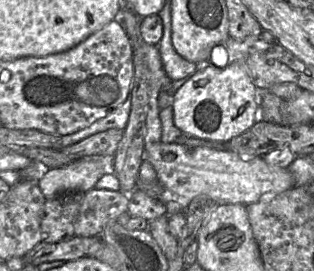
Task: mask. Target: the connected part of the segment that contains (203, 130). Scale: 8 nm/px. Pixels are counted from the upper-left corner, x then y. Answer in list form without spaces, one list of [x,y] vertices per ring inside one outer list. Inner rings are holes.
[[[228,62],[224,66],[210,64],[204,69],[197,70],[174,93],[171,107],[174,124],[183,135],[210,141],[227,142],[241,135],[260,120],[256,86],[238,63]]]

